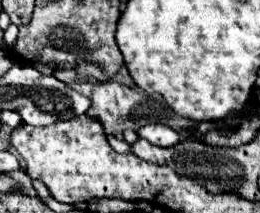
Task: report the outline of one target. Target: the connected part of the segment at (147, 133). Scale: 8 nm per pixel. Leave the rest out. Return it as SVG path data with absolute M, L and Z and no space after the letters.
M147 124L139 130L139 136L149 140L151 144L163 146L163 148L175 146L181 140L181 136L173 128L167 128L165 124Z

